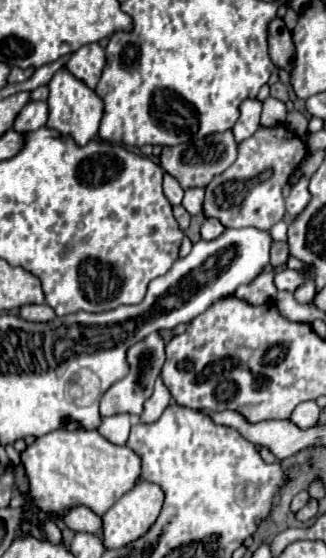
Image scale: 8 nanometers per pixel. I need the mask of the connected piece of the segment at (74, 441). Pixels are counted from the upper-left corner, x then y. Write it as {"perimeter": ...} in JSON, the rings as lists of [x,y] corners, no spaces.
{"perimeter":[[[58,427],[58,431],[38,437],[20,453],[20,465],[28,477],[28,491],[24,497],[28,497],[28,503],[36,507],[36,511],[24,509],[20,521],[28,521],[40,531],[44,529],[44,523],[36,517],[38,511],[46,513],[52,521],[62,519],[70,507],[80,505],[92,509],[96,515],[104,515],[140,481],[142,475],[142,463],[130,447],[114,445],[96,429],[86,431],[84,427],[74,431]]]}

